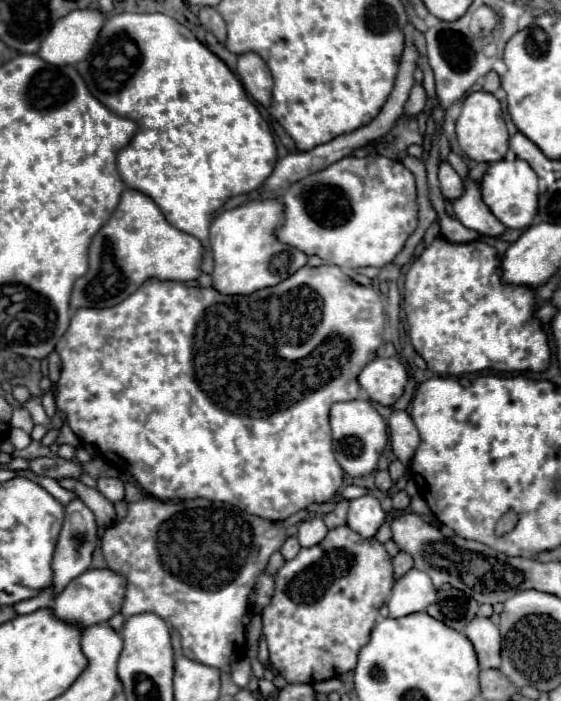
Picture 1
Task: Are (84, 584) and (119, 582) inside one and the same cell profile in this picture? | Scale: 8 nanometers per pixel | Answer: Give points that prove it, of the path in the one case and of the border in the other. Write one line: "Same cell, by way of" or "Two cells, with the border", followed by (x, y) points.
Same cell, by way of (92, 581)

